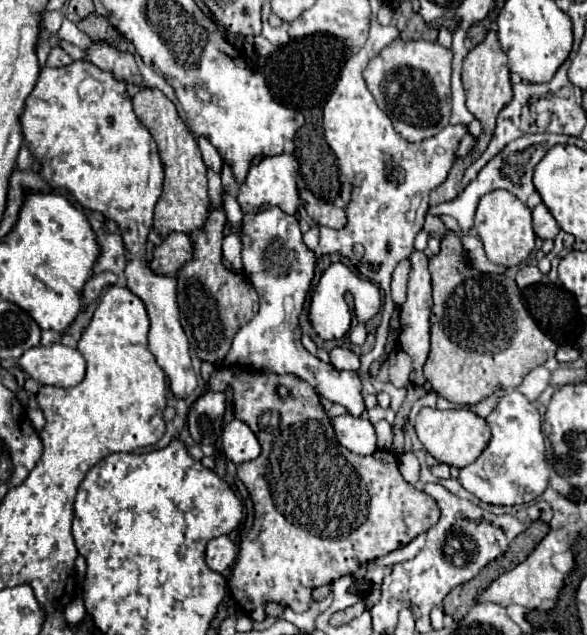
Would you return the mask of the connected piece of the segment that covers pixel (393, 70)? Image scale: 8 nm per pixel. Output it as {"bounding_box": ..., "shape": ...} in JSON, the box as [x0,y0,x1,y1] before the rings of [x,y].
{"bounding_box":[366,40,452,142],"shape":[[[394,40],[366,68],[366,84],[390,120],[394,130],[408,142],[436,136],[450,122],[450,62],[452,50],[438,42]]]}

